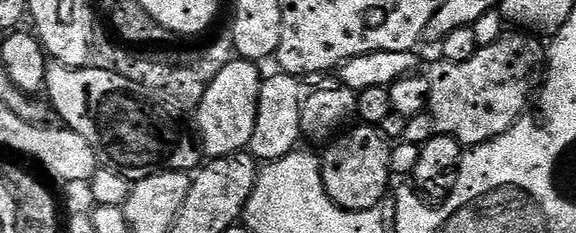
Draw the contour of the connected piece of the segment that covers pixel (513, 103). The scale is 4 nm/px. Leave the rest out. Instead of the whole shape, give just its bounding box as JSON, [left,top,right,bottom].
[427,30,542,146]

